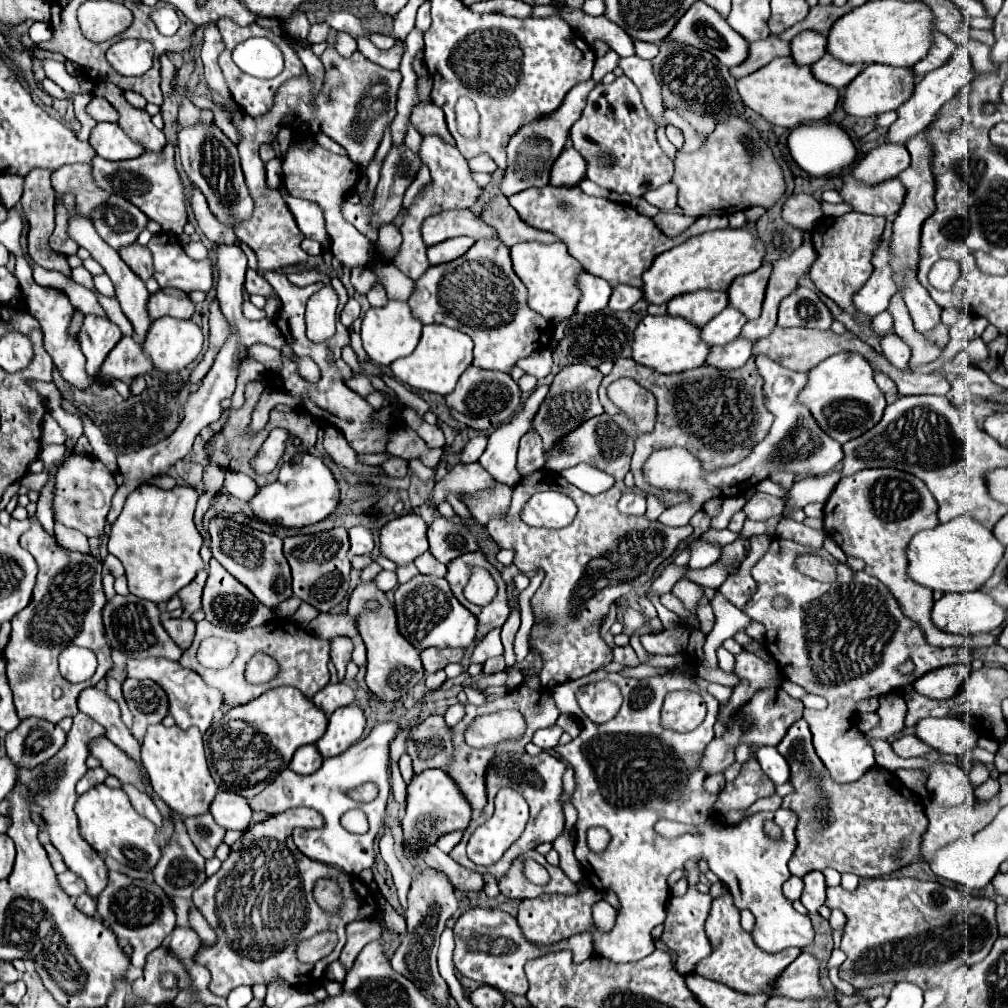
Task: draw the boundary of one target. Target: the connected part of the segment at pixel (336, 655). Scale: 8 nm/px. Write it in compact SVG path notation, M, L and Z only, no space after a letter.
M332 638L332 650L330 650L330 660L332 664L336 666L338 670L338 680L342 682L344 680L344 674L346 674L346 664L350 660L350 654L352 654L352 642L350 638Z

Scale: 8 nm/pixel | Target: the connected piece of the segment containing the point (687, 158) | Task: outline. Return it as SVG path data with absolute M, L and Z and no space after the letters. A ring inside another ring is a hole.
M740 116L720 122L708 142L696 152L676 152L676 172L672 182L678 186L678 206L684 214L700 218L704 214L732 214L752 206L772 206L782 198L784 174L772 150L758 130Z

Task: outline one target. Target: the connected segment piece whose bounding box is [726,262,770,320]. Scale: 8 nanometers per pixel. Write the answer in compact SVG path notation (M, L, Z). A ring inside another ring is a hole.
M766 262L758 270L738 276L726 292L730 306L738 308L748 320L758 318L768 278L770 278L770 264Z

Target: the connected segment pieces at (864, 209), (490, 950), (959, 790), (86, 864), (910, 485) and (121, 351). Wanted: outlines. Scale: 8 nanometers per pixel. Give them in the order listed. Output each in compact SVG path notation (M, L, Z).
M846 176L840 196L846 204L852 206L854 212L874 214L874 216L890 216L898 214L906 188L898 182L898 178L886 180L876 186L856 184L854 178Z
M470 908L466 910L454 926L454 936L456 936L456 948L454 948L454 968L466 976L476 980L478 984L488 984L494 986L502 992L510 994L525 995L529 989L526 974L524 974L524 964L532 958L544 956L546 952L568 948L574 952L574 960L580 964L592 954L592 936L570 936L566 940L560 940L558 944L552 946L538 946L530 944L522 936L522 928L518 928L518 920L510 916L504 910L492 910L492 908Z
M934 764L930 768L930 776L926 782L926 788L930 794L934 794L934 798L946 806L960 806L960 804L968 804L974 806L976 796L974 796L974 788L968 780L968 776L964 774L964 770L956 764Z
M76 714L64 746L58 750L56 756L52 756L50 760L32 768L32 778L28 782L32 802L36 802L42 808L42 818L44 818L50 842L64 856L66 866L72 872L76 872L80 878L86 880L86 886L88 886L86 892L92 898L98 898L98 894L104 890L104 886L108 882L108 868L106 868L102 856L98 856L98 852L94 852L86 844L86 840L82 840L80 830L78 830L78 818L76 818L76 812L74 812L74 804L76 804L76 798L78 798L76 782L88 770L86 768L86 758L90 754L90 740L98 738L98 736L104 736L104 728L98 722L94 722L90 716Z
M870 468L860 470L852 476L844 476L836 484L824 506L824 524L828 536L834 538L834 542L844 550L844 554L864 560L864 572L878 578L894 594L900 610L922 628L928 644L940 648L964 648L964 636L946 634L932 624L932 592L912 582L906 574L906 546L916 532L936 528L936 512L938 504L932 492L914 474L896 468Z
M124 336L118 346L110 352L110 356L104 360L100 374L110 380L134 380L138 376L144 376L152 370L150 360L144 356L142 348L134 338Z

